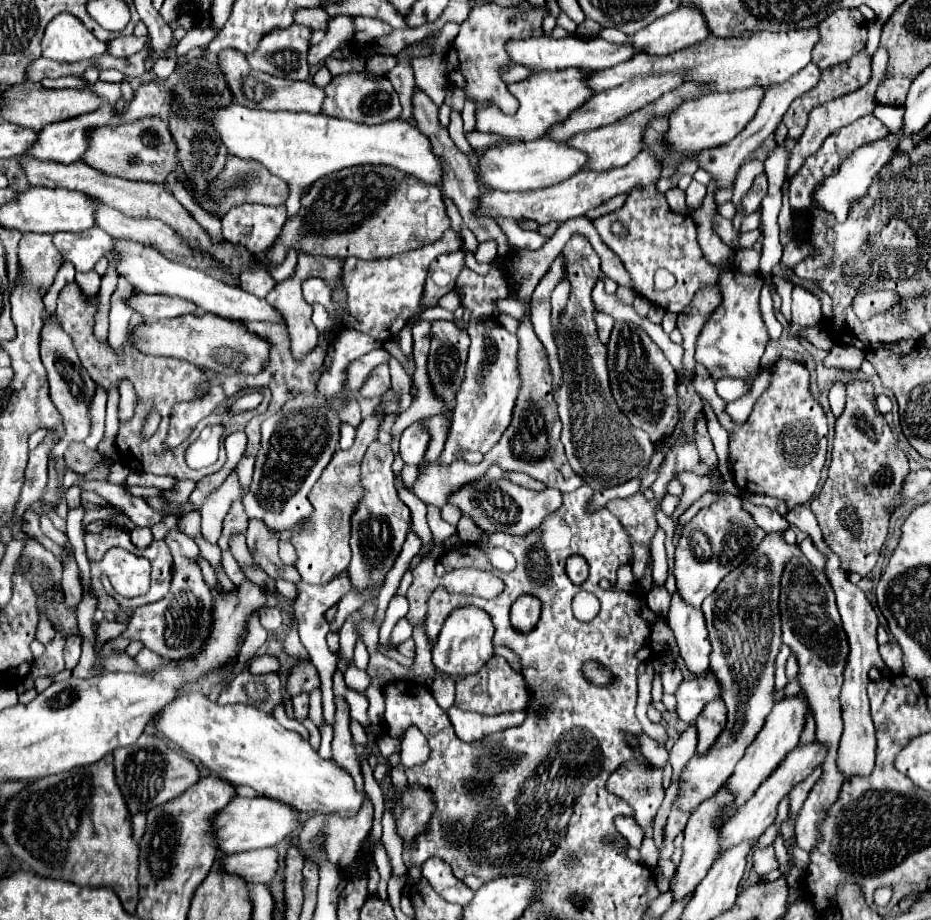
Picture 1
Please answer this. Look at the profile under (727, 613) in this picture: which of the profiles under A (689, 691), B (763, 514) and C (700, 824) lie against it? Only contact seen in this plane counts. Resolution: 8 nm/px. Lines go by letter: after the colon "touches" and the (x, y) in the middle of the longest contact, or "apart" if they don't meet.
A: touches (718, 684)
B: touches (774, 531)
C: touches (705, 800)

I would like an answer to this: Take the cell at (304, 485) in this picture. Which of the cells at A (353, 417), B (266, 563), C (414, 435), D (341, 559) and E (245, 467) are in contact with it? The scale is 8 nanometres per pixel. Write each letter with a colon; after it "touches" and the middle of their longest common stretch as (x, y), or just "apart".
A: touches (337, 416)
B: touches (267, 525)
C: apart
D: touches (309, 492)
E: touches (253, 472)

